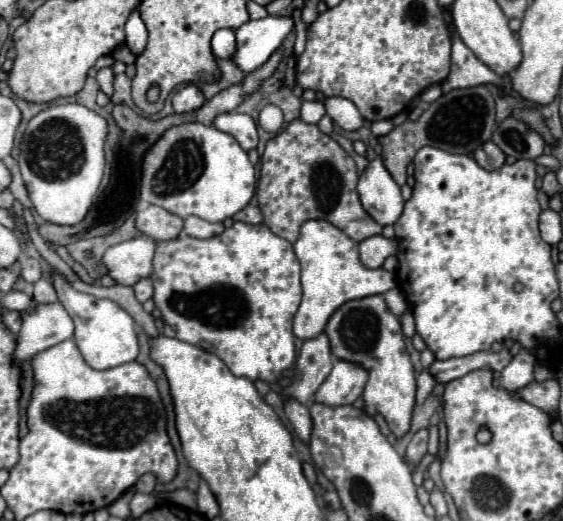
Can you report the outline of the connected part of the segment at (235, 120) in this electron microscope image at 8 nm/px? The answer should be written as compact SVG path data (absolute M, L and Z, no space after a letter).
M223 112L215 116L213 126L225 134L231 134L243 150L257 148L257 128L251 116L241 112Z

